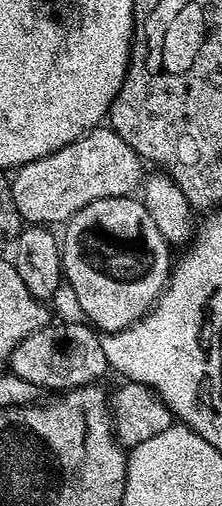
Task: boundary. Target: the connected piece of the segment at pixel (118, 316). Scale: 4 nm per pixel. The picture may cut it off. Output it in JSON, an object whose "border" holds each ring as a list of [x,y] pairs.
{"border":[[[134,196],[97,199],[97,203],[89,203],[89,207],[81,207],[81,211],[73,214],[65,229],[67,234],[61,237],[63,276],[66,284],[71,284],[71,293],[80,311],[88,317],[84,318],[103,333],[119,333],[143,320],[159,300],[170,278],[173,249],[161,231],[157,231],[157,223],[153,223],[149,211],[145,211],[142,200]]]}

